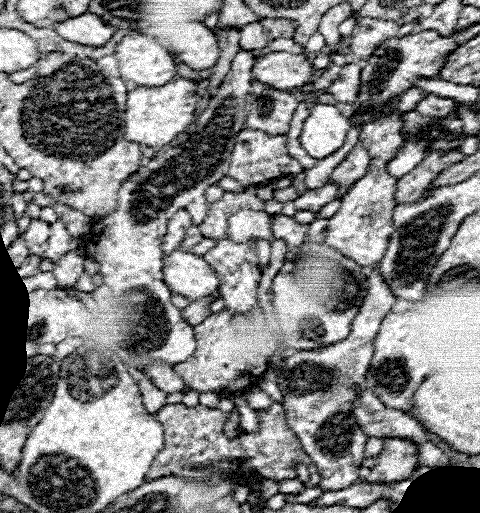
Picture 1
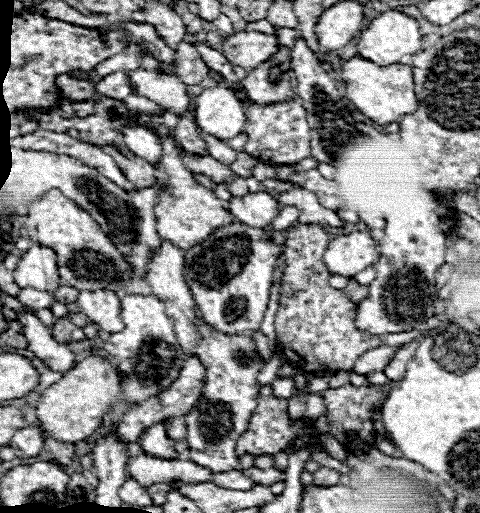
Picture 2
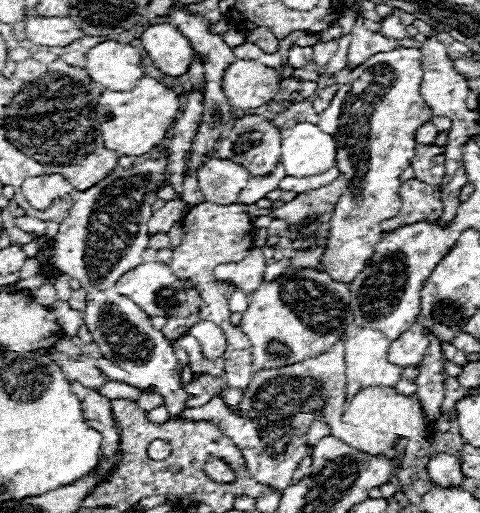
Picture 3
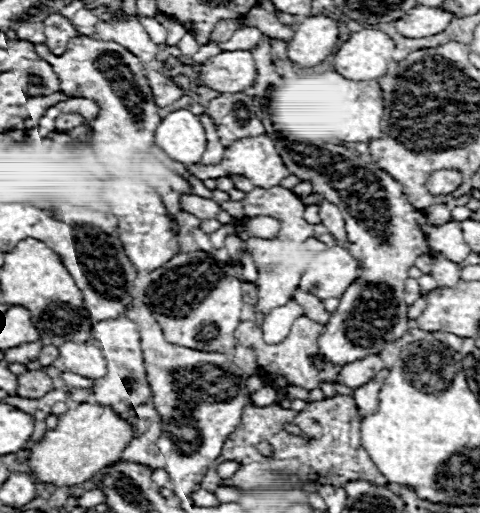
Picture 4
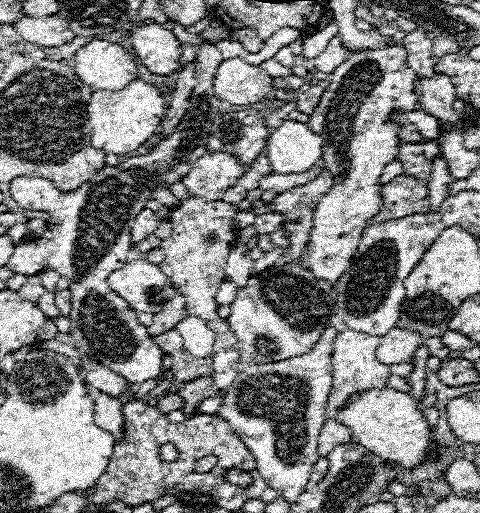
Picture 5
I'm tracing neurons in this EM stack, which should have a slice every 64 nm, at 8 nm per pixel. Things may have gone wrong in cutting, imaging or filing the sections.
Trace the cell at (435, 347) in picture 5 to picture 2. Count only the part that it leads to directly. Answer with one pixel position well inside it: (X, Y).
(66, 295)

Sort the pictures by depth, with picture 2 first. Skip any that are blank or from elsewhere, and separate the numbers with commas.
2, 1, 4, 5, 3

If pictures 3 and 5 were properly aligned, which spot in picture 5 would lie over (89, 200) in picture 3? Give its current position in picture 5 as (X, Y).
(75, 197)

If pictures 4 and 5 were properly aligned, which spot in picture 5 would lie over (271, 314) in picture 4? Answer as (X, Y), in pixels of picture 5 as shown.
(203, 326)

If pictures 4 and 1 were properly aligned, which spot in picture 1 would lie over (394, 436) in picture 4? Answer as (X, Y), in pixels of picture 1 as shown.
(128, 440)

